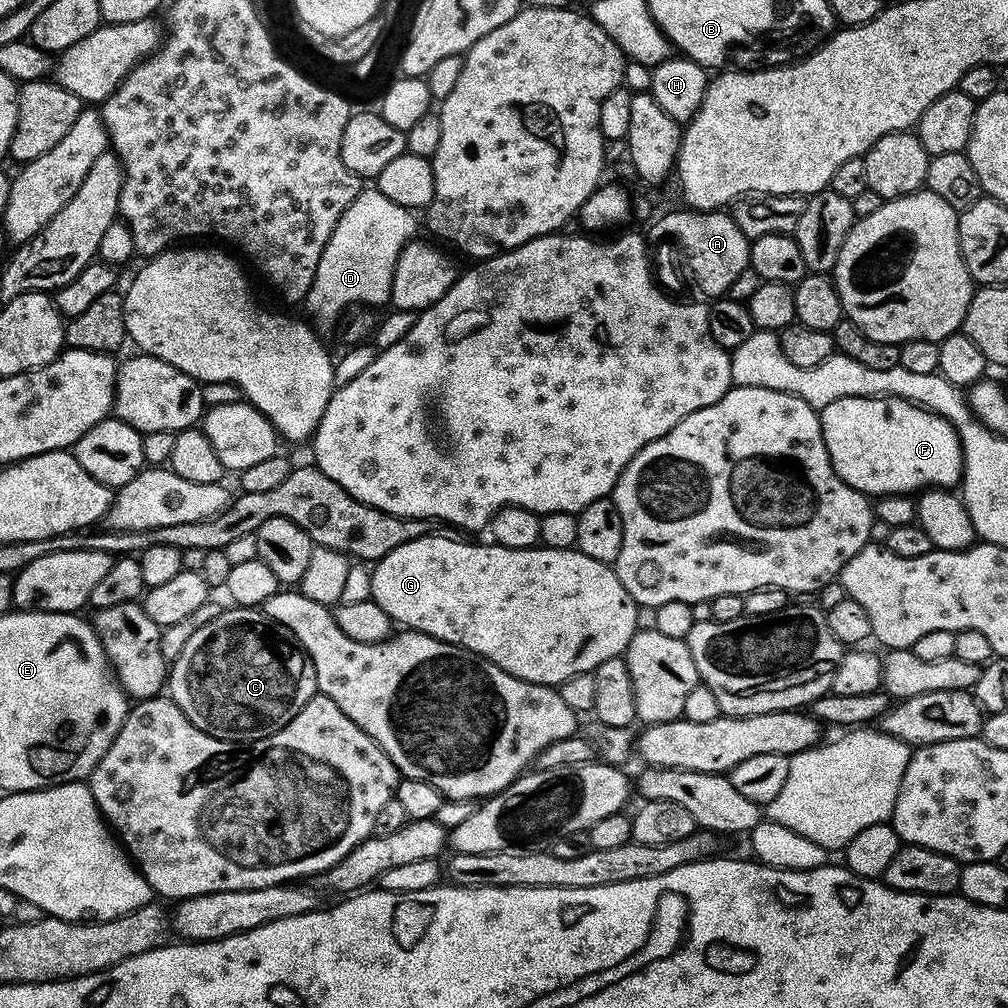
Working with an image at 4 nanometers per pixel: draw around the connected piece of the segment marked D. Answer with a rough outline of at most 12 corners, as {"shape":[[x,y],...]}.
{"shape":[[361,190],[338,218],[306,305],[324,320],[389,303],[411,211]]}

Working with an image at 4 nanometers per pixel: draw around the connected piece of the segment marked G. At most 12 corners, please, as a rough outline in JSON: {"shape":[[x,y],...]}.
{"shape":[[423,536],[375,561],[397,625],[559,686],[635,600],[576,548]]}

